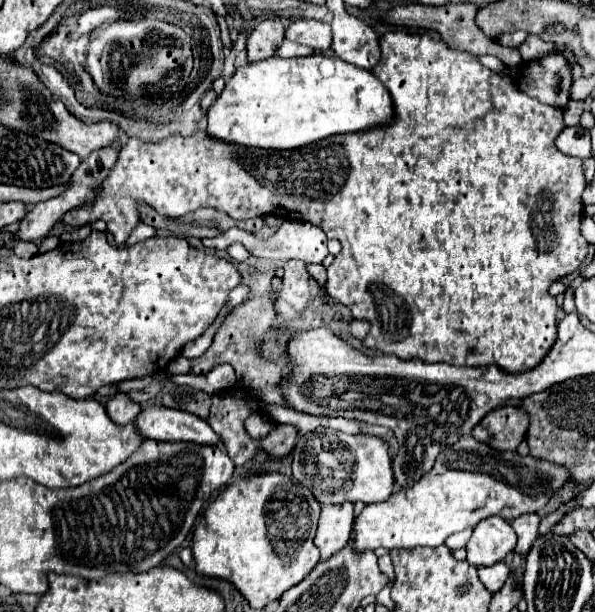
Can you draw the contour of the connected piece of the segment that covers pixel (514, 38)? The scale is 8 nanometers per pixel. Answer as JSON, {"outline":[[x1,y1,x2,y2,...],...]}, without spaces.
{"outline":[[524,31,506,33,506,35,502,35,502,37,498,39,498,43,506,45,506,47,520,47,520,45,526,41,526,37,528,37,528,33,524,33]]}

